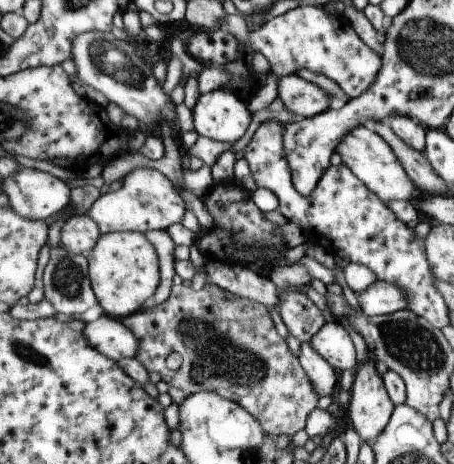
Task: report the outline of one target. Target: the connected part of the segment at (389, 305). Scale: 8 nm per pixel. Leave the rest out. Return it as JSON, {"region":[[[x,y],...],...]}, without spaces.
{"region":[[[377,280],[366,291],[356,295],[358,304],[368,316],[382,316],[407,310],[403,290],[389,282]]]}

